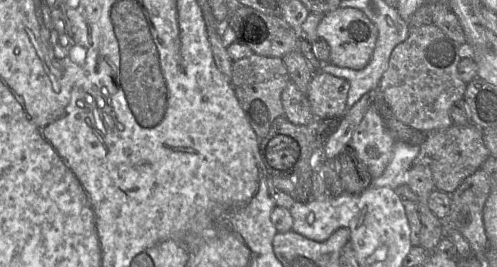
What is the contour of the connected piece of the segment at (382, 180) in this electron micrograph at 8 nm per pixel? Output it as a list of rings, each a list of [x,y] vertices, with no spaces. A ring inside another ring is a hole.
[[[395,141],[392,158],[386,169],[376,179],[371,187],[390,187],[395,190],[407,183],[407,174],[418,156],[420,146],[413,146],[401,141]]]

